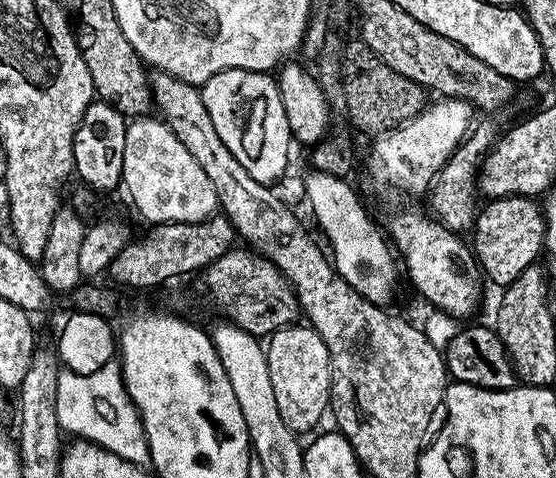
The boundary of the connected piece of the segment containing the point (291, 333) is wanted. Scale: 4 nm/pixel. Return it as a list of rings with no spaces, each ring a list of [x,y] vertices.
[[[293,325],[276,331],[266,343],[268,364],[270,365],[270,381],[274,384],[274,397],[278,401],[278,413],[282,413],[282,421],[290,425],[297,433],[308,431],[319,421],[330,407],[332,394],[332,354],[326,347],[326,341],[311,325]]]

